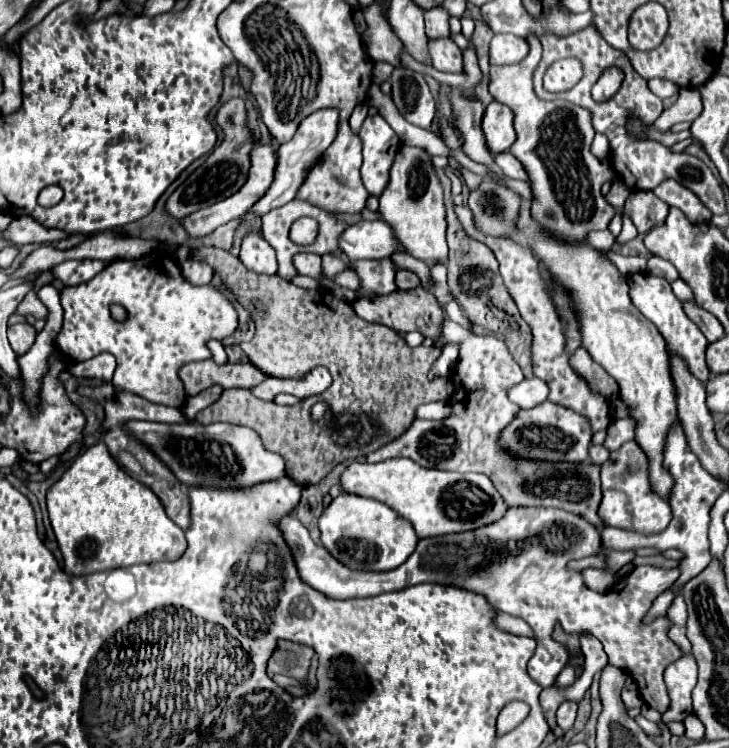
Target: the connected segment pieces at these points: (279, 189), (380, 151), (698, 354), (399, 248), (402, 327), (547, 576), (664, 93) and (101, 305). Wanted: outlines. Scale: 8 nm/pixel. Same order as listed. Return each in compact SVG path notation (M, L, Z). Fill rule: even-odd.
M322 108L312 112L310 116L306 116L300 122L300 128L296 130L296 134L292 136L292 140L288 140L286 144L282 144L278 148L278 166L276 166L276 178L274 184L270 186L270 192L266 192L256 206L252 206L254 216L262 216L274 208L280 208L284 204L288 204L290 200L296 198L298 188L302 186L302 182L306 180L310 168L320 160L322 152L334 142L338 132L338 110L336 108Z
M380 114L368 116L362 122L358 136L364 144L364 162L360 168L362 182L372 196L380 196L384 184L388 184L388 168L392 166L392 156L400 148L400 138Z
M640 272L640 274L630 276L628 284L630 284L630 298L632 298L634 306L660 330L660 334L664 336L670 352L684 356L684 360L688 362L688 368L692 368L692 374L696 374L698 380L706 382L708 376L710 376L710 370L706 366L706 356L704 356L708 340L700 332L700 328L684 314L682 302L674 296L670 284L664 278L652 276L648 272Z
M360 220L340 236L340 248L354 260L384 260L394 254L406 254L406 248L394 236L394 230L384 222Z
M414 288L414 290L400 290L396 294L388 296L376 296L376 298L358 298L352 308L358 316L362 316L368 322L384 324L400 334L420 330L426 338L440 338L442 334L442 322L446 318L444 308L438 304L434 292L430 288Z
M510 508L496 524L462 534L422 538L410 558L396 570L388 572L360 572L340 564L322 544L312 542L308 530L294 514L282 520L282 532L292 548L300 578L328 598L366 598L396 592L422 582L440 582L472 590L484 594L496 610L520 616L532 626L538 638L538 648L528 662L528 674L538 684L552 686L556 676L570 662L570 656L562 644L550 638L554 624L560 624L570 632L596 634L596 638L604 644L608 663L622 672L628 670L628 676L634 676L642 700L658 712L670 708L670 696L662 674L666 666L682 658L684 652L668 638L672 622L667 616L656 618L651 625L644 624L644 616L656 596L676 582L680 570L636 566L606 594L588 590L582 574L568 568L568 562L584 556L596 556L602 542L600 532L578 514L558 508Z
M662 78L648 80L648 88L650 88L656 96L660 96L662 100L664 100L664 98L670 98L672 94L678 92L678 86L676 86L674 82L670 82L670 80L662 80Z
M152 250L136 260L114 260L90 282L78 286L64 286L60 292L60 302L64 308L64 324L56 336L56 348L74 362L84 362L102 352L116 356L118 368L114 372L112 384L120 390L134 392L148 402L166 406L180 407L184 402L184 384L178 376L178 370L194 360L210 358L206 346L208 340L224 340L232 336L238 328L238 312L234 300L228 292L214 284L194 286L190 284L180 264L172 254L164 250ZM120 304L126 308L128 316L124 322L116 322L110 314L110 306Z

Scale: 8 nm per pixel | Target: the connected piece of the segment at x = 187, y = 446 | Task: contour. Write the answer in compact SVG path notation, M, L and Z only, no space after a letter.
M128 422L128 432L140 438L186 486L220 486L240 488L284 476L284 460L264 448L260 436L246 426L232 424L162 424L162 422Z

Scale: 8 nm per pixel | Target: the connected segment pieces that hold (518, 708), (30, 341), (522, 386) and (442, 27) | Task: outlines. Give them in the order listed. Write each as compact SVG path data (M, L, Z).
M522 701L510 702L500 712L498 716L498 732L510 732L512 728L516 728L529 713L527 704Z
M14 324L8 328L8 340L12 344L12 350L22 356L30 350L35 342L37 331L30 324Z
M524 378L520 384L510 388L510 400L520 408L534 408L548 400L550 388L540 378Z
M436 6L436 8L430 8L426 10L426 36L428 38L436 38L436 36L448 36L450 30L448 30L448 20L450 20L450 14L446 8L442 6Z

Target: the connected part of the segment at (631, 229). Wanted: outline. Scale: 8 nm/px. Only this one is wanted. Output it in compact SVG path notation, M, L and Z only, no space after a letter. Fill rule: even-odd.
M622 212L622 232L620 232L620 236L618 236L616 240L618 240L618 242L628 242L630 238L636 238L636 234L638 234L636 226L634 226L632 220Z

